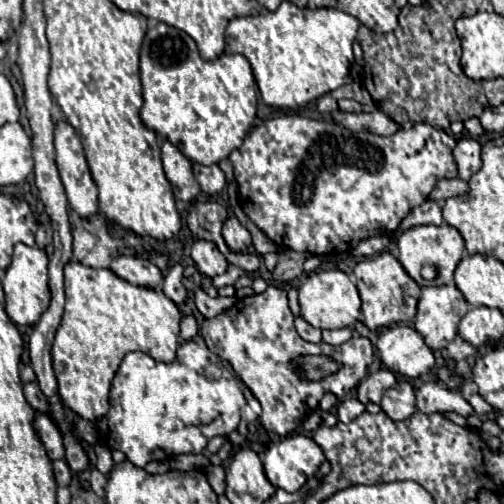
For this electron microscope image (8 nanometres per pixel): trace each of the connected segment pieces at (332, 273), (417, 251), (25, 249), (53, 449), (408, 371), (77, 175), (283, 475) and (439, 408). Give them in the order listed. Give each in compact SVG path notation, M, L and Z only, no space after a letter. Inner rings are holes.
M338 268L316 270L300 286L300 316L312 326L324 330L352 326L360 318L360 296L354 282Z
M448 224L442 226L414 226L410 230L406 230L400 238L398 238L398 262L402 264L402 268L408 272L408 276L418 282L420 286L442 286L442 284L450 284L452 274L456 270L456 264L460 262L462 254L464 254L464 240L460 236L460 232ZM422 266L432 266L436 268L436 278L434 280L424 280L420 276Z
M16 244L12 254L12 264L2 278L4 296L6 296L6 314L16 324L34 326L40 316L48 310L50 290L48 290L48 254L38 246Z
M36 412L34 416L34 428L36 434L40 436L40 442L44 444L48 458L50 460L60 460L64 458L64 444L62 444L62 434L58 426L52 422L50 416L44 416L44 412Z
M394 326L380 334L378 354L384 366L406 378L418 378L434 368L434 354L410 326Z
M60 122L54 128L54 146L56 146L56 166L66 188L70 208L82 218L88 220L98 212L98 188L92 180L84 148L74 128L68 122Z
M296 434L266 450L264 472L276 488L298 492L318 472L324 460L324 452L310 436Z
M426 382L418 392L416 392L416 400L418 400L418 410L424 414L430 412L448 412L454 410L462 416L470 416L474 414L472 406L454 390L448 390L446 386L438 384L438 382Z

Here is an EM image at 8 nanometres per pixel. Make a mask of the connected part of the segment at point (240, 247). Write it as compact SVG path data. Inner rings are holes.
M232 216L232 218L228 218L224 222L222 236L224 236L226 244L230 246L230 250L234 250L234 252L246 252L250 248L250 244L252 244L250 232L238 222L236 216Z

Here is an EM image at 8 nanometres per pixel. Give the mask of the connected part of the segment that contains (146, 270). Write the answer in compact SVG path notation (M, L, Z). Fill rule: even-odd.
M118 256L112 260L110 270L126 282L142 288L158 288L158 284L164 280L162 272L150 260L140 256Z

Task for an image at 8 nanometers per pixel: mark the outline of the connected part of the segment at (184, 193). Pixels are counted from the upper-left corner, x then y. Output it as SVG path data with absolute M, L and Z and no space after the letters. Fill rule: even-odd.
M168 140L162 146L162 162L174 196L182 202L192 202L200 194L200 186L192 174L192 162Z

